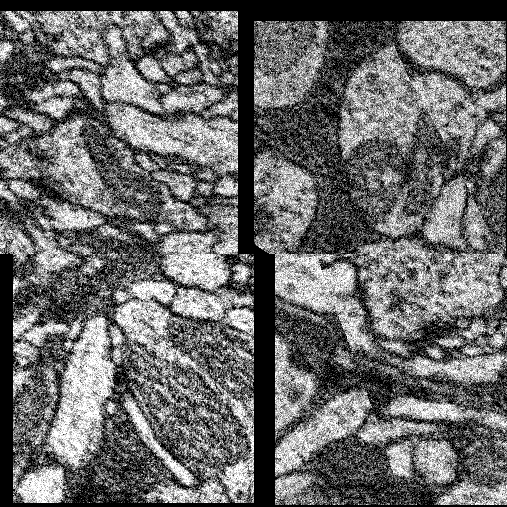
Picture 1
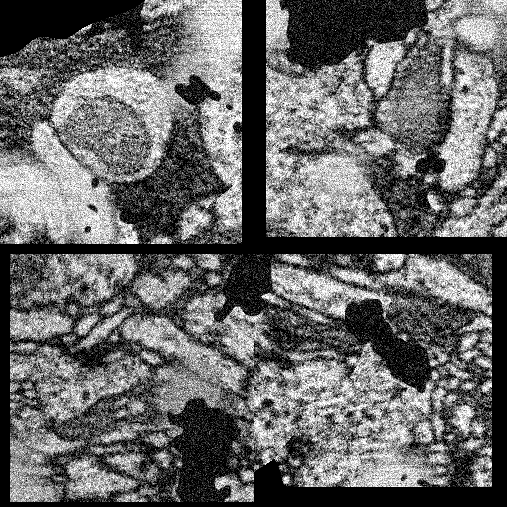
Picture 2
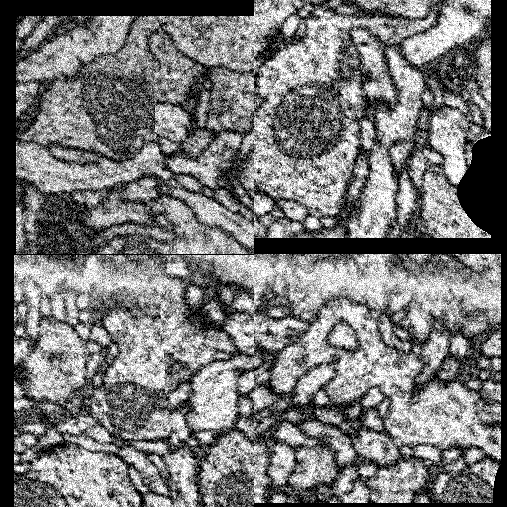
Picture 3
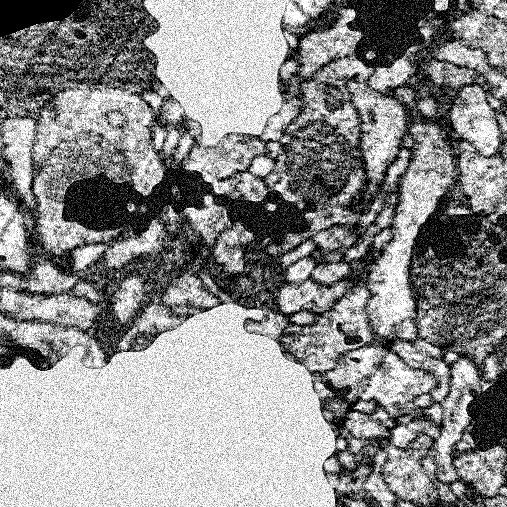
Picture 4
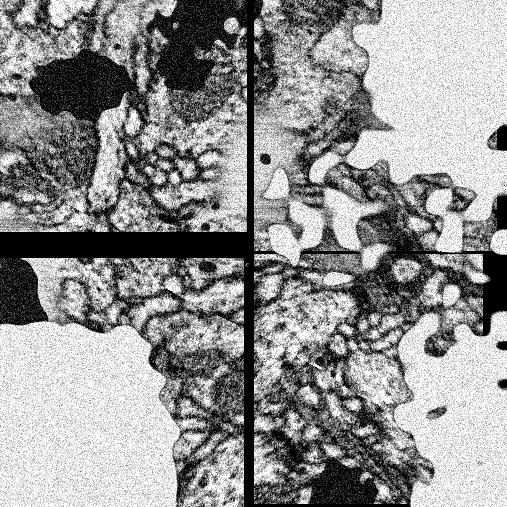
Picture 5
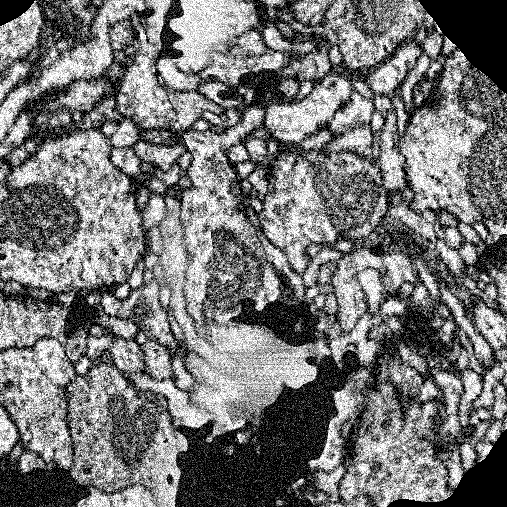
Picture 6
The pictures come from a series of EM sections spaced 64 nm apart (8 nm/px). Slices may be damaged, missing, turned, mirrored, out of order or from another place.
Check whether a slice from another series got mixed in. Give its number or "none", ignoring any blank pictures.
none

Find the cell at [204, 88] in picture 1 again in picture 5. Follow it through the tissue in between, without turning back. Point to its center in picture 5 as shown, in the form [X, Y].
[180, 447]

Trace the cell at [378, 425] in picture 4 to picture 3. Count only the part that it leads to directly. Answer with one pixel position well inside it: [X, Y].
[317, 378]

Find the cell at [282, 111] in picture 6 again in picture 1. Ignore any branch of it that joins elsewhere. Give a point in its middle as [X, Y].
[122, 81]

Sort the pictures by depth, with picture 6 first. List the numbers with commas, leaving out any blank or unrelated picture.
6, 3, 5, 4, 2, 1

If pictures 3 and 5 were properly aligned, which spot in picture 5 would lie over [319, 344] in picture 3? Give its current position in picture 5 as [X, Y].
[96, 270]

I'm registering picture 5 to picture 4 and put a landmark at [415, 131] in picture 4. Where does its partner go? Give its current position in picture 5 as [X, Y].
[129, 27]

